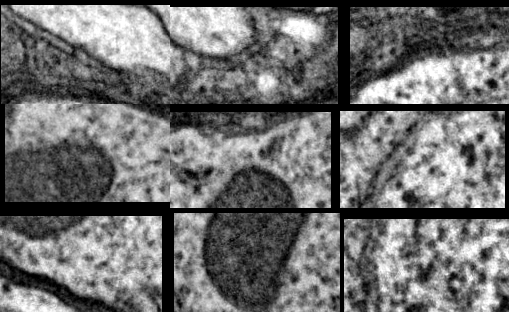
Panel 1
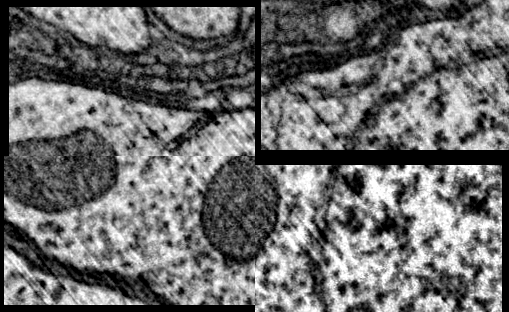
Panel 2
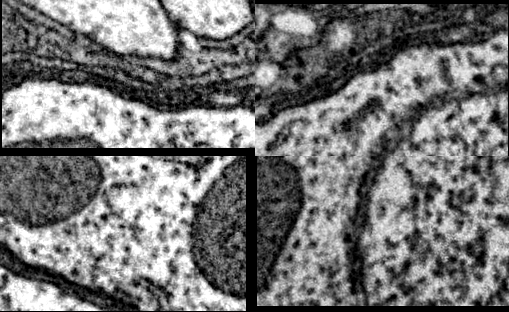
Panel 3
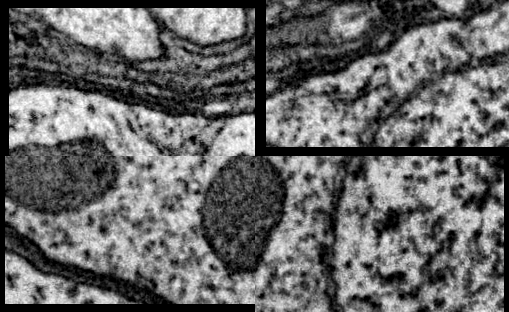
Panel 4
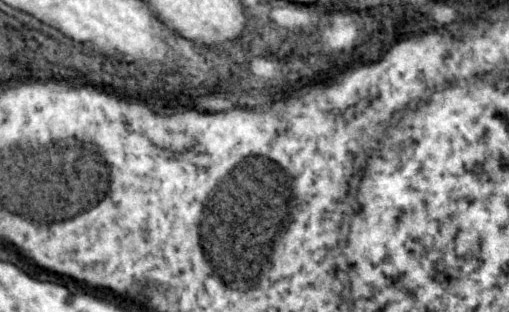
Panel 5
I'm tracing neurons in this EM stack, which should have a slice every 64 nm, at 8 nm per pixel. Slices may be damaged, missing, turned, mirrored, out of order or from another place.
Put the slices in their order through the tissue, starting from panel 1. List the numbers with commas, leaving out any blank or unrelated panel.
1, 3, 5, 4, 2

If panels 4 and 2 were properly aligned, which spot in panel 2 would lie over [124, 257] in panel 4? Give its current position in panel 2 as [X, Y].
[124, 258]

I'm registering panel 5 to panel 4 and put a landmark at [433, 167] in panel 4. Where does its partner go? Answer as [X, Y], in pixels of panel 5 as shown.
[438, 167]

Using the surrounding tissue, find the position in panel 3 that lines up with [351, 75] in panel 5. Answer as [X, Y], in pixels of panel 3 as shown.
[349, 78]

